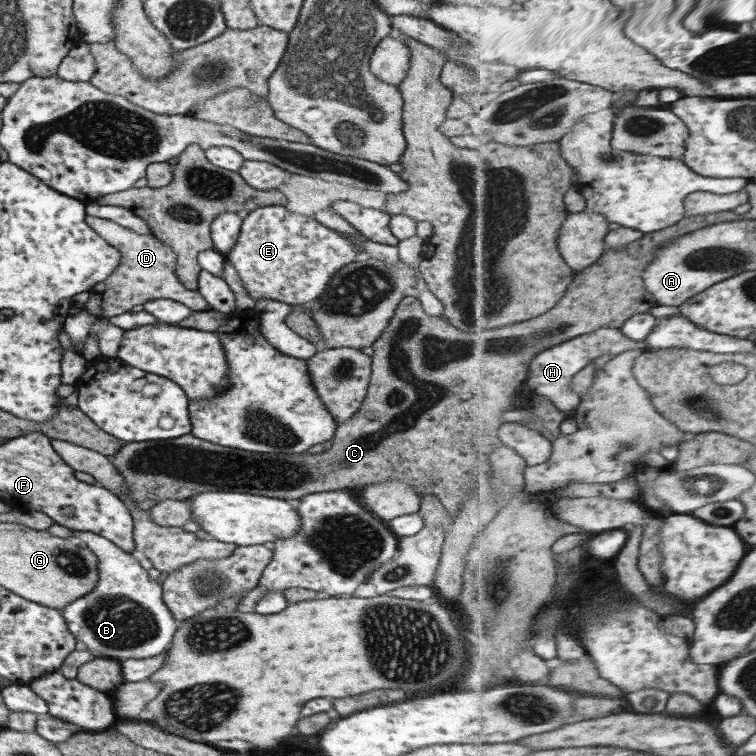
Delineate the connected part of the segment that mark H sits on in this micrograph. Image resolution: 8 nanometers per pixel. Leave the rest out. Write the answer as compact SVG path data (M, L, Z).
M599 328L590 333L575 335L571 340L545 349L535 356L530 366L526 387L546 395L555 403L559 411L573 412L573 408L577 410L580 405L580 400L573 391L573 378L576 374L579 374L585 366L589 365L589 362L593 362L594 358L602 354L609 353L616 357L627 350L643 350L645 345L647 342L631 340L623 334L623 328Z

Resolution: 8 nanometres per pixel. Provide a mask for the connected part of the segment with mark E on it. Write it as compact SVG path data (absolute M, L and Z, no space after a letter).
M263 206L247 213L241 221L239 234L235 239L235 245L231 246L225 254L225 261L231 264L239 281L243 283L243 289L249 297L255 299L273 299L285 304L305 306L309 301L315 300L327 289L327 283L331 276L341 266L347 266L359 254L361 250L349 242L343 234L329 230L327 226L319 224L317 220L287 211L284 206Z

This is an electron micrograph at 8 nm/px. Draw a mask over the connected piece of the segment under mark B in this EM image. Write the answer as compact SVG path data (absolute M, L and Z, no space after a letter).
M75 530L71 531L71 536L74 541L84 542L85 546L95 554L99 577L96 578L95 587L89 593L73 600L61 610L61 617L68 632L82 642L87 647L87 651L91 654L97 652L99 657L122 661L154 657L166 652L179 622L172 620L170 612L163 605L162 585L147 576L146 570L131 556L131 553L121 550L106 538Z

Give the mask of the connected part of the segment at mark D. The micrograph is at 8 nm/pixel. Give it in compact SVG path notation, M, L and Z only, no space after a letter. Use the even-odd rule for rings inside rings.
M85 215L84 221L95 234L119 252L120 258L118 266L107 278L88 290L89 297L83 305L71 306L68 316L87 312L95 317L113 317L129 312L133 306L155 298L167 298L179 302L193 311L205 311L208 308L204 298L196 290L189 290L179 282L175 275L175 253L163 241L152 234L137 233L132 228L121 226L109 219Z

